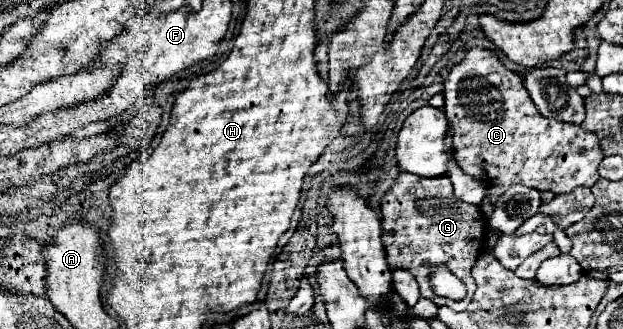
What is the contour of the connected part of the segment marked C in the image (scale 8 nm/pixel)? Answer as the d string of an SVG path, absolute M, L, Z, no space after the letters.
M472 47L466 53L464 61L450 71L444 83L444 99L444 113L452 125L454 159L464 173L484 183L486 187L508 189L510 185L520 183L538 191L552 191L556 195L562 195L570 193L576 187L592 187L600 179L598 165L604 159L604 153L598 137L578 125L566 125L562 121L542 117L536 105L530 101L522 77L506 69L492 51Z

